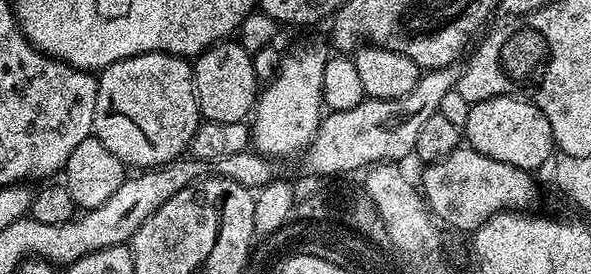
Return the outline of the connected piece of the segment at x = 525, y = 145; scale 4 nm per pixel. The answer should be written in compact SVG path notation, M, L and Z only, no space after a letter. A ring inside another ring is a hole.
M500 95L472 104L463 128L463 139L479 153L530 173L536 172L536 167L543 166L545 162L548 164L555 151L547 117L543 117L540 109L528 99L516 95Z

